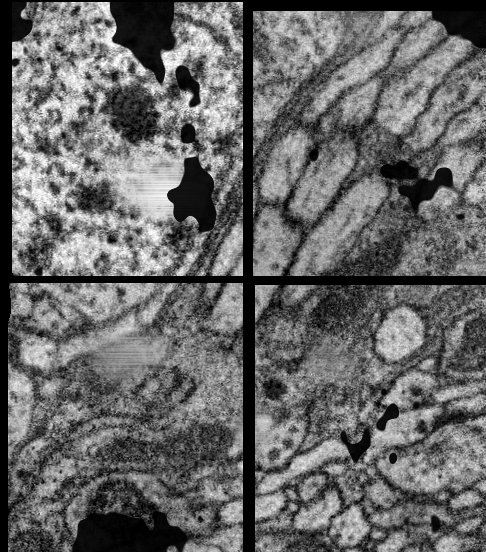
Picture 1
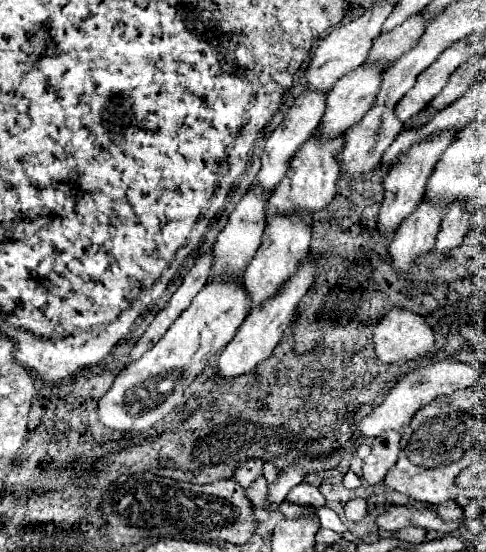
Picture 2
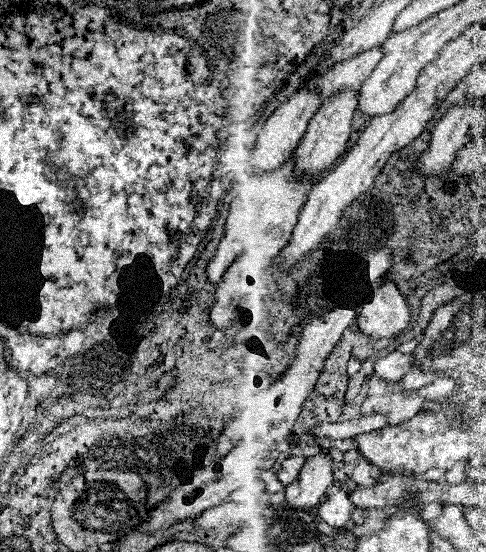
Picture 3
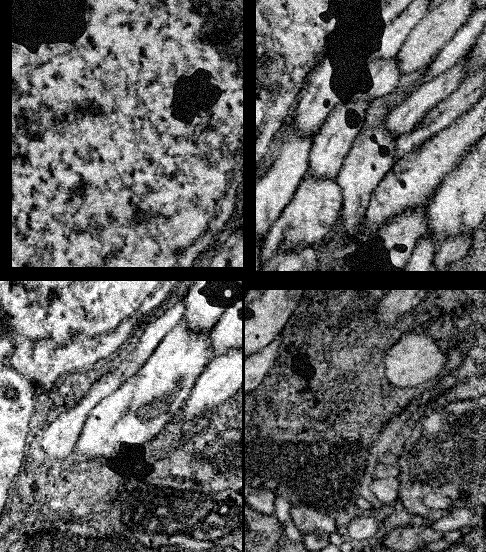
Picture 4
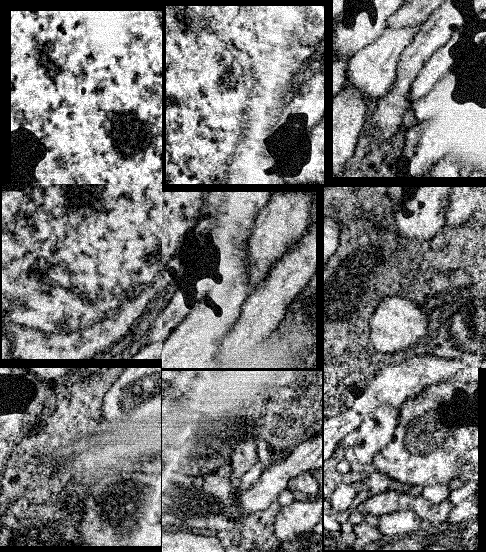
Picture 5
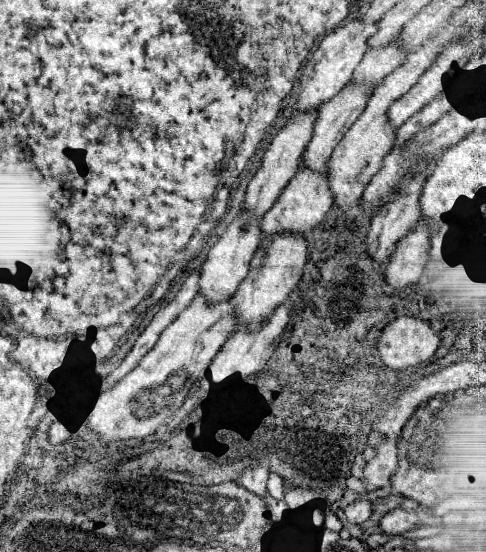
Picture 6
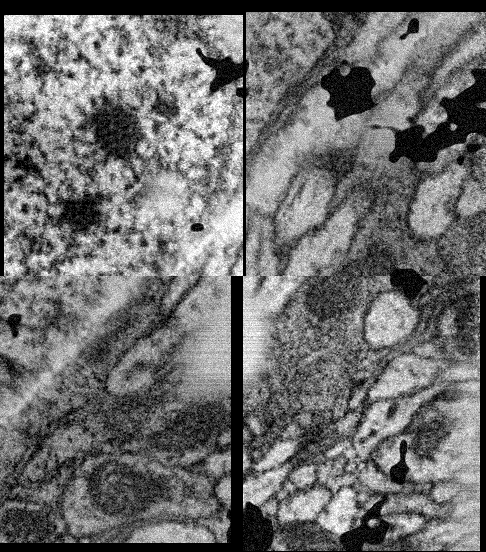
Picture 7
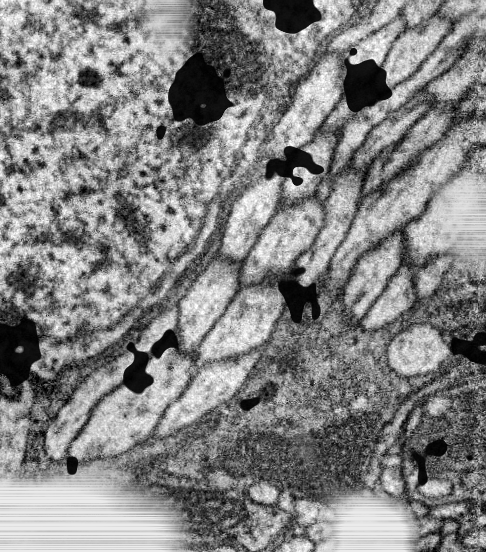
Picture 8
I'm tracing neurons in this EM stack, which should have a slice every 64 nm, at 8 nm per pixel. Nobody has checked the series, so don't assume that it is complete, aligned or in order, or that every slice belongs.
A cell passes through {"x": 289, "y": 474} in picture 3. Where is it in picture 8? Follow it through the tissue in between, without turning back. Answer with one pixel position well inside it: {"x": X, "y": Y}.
{"x": 308, "y": 511}

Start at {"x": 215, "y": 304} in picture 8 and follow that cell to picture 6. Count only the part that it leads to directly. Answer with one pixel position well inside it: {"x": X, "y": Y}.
{"x": 229, "y": 261}

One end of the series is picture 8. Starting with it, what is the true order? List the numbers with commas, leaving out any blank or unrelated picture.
8, 4, 6, 2, 5, 7, 1, 3

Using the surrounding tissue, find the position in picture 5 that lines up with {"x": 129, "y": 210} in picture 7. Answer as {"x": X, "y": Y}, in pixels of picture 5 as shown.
{"x": 130, "y": 189}

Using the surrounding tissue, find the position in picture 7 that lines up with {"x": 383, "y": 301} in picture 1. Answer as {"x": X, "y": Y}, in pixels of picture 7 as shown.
{"x": 371, "y": 285}

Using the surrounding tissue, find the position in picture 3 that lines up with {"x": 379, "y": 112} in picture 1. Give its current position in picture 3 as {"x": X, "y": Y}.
{"x": 369, "y": 93}

